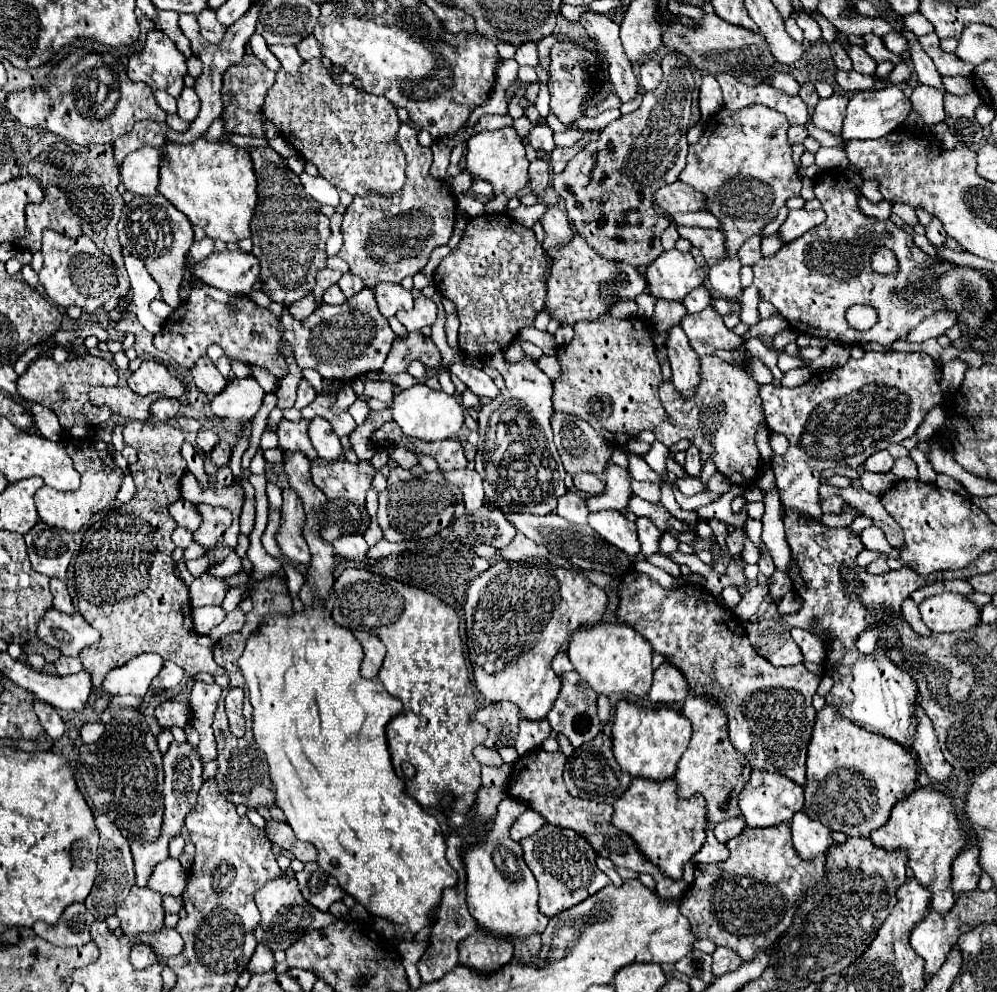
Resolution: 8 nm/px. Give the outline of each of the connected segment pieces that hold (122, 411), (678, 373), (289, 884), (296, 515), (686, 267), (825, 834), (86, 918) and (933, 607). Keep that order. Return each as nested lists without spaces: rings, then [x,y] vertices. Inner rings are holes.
[[[94,387],[90,391],[92,405],[106,405],[116,415],[126,419],[146,421],[150,417],[150,405],[158,399],[158,395],[140,397],[130,387]]]
[[[676,325],[668,331],[668,359],[672,365],[672,383],[682,399],[694,395],[700,383],[700,357],[694,349],[690,349],[690,341],[686,333]]]
[[[282,875],[280,879],[274,879],[274,881],[266,883],[264,887],[260,887],[254,893],[254,901],[256,901],[256,907],[260,909],[260,915],[262,915],[260,925],[254,929],[254,939],[258,943],[270,947],[272,951],[278,951],[278,949],[286,951],[302,935],[306,935],[314,929],[326,927],[336,921],[330,913],[322,913],[316,907],[312,907],[310,903],[306,903],[306,899],[298,891],[296,879],[288,877],[288,875]]]
[[[286,487],[282,491],[282,495],[284,495],[282,525],[280,525],[280,531],[276,535],[276,541],[288,559],[298,561],[302,565],[309,565],[312,561],[312,555],[310,555],[308,545],[302,537],[302,523],[304,523],[302,499],[290,487]]]
[[[678,249],[662,251],[662,255],[646,269],[650,295],[666,301],[682,301],[692,289],[704,285],[706,273],[690,253]]]
[[[798,811],[792,817],[790,829],[792,829],[794,847],[802,859],[814,859],[814,855],[824,853],[834,845],[830,829],[818,823],[816,819],[806,817],[806,813],[802,811]]]
[[[72,903],[58,923],[50,927],[48,923],[34,923],[34,933],[50,943],[58,943],[58,947],[72,947],[72,945],[86,945],[90,941],[90,925],[94,917],[84,907],[84,903]]]
[[[940,593],[924,599],[920,605],[924,625],[934,633],[968,631],[980,623],[980,609],[958,593]]]

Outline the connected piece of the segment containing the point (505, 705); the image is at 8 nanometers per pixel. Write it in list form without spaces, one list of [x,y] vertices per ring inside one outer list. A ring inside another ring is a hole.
[[[503,701],[486,705],[473,716],[488,729],[488,737],[484,741],[490,749],[500,749],[514,745],[519,731],[519,708],[511,702]]]

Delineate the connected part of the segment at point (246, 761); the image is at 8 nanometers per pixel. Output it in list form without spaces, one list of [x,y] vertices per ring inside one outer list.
[[[222,700],[218,701],[217,709],[214,713],[214,735],[216,735],[216,743],[218,743],[218,771],[216,771],[216,783],[222,791],[222,795],[226,795],[226,799],[234,805],[246,805],[248,809],[258,809],[258,807],[272,807],[274,805],[274,783],[270,779],[268,773],[268,763],[266,757],[262,755],[262,751],[252,751],[254,747],[254,737],[250,731],[250,717],[246,719],[248,723],[248,731],[242,739],[234,737],[228,729],[228,721],[226,721],[225,707],[222,707]]]

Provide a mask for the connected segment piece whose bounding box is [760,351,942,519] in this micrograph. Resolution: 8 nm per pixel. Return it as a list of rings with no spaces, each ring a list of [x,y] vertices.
[[[864,353],[862,359],[850,359],[844,367],[822,369],[800,387],[786,389],[772,383],[760,387],[760,399],[766,423],[770,431],[778,431],[788,437],[790,449],[782,457],[772,459],[772,471],[776,475],[776,487],[780,491],[780,503],[784,509],[796,509],[806,519],[820,519],[820,473],[834,469],[836,465],[856,463],[862,465],[872,453],[886,449],[892,443],[900,443],[912,437],[926,413],[942,403],[942,391],[938,383],[938,369],[932,357],[926,353]]]

